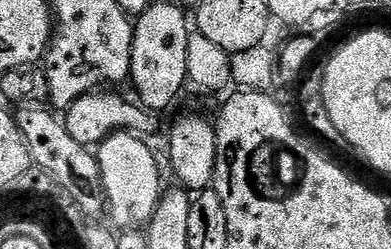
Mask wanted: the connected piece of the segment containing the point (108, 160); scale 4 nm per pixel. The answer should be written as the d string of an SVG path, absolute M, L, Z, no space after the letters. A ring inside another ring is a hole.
M117 132L98 146L106 214L112 217L111 225L120 232L136 232L147 227L162 193L160 166L143 140L132 132Z

